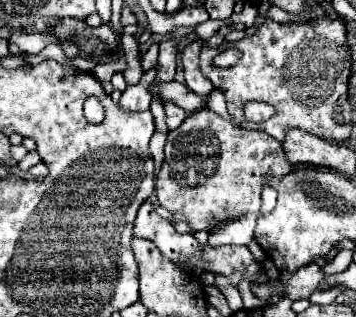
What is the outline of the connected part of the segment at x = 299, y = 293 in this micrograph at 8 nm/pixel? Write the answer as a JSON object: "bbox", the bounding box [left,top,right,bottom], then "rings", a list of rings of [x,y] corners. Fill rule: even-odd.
{"bbox":[279,262,325,300],"rings":[[[311,262],[307,266],[301,266],[295,274],[281,274],[279,282],[283,284],[285,294],[291,300],[301,300],[301,298],[309,298],[313,292],[317,292],[317,286],[323,278],[325,278],[323,270]]]}

